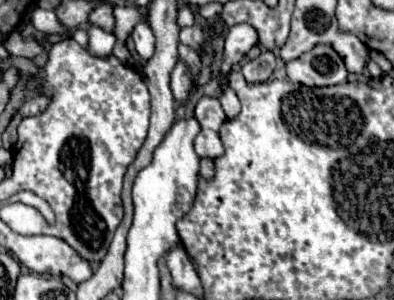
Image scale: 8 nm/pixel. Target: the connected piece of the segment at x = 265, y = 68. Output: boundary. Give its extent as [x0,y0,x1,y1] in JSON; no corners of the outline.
[242,52,276,82]

